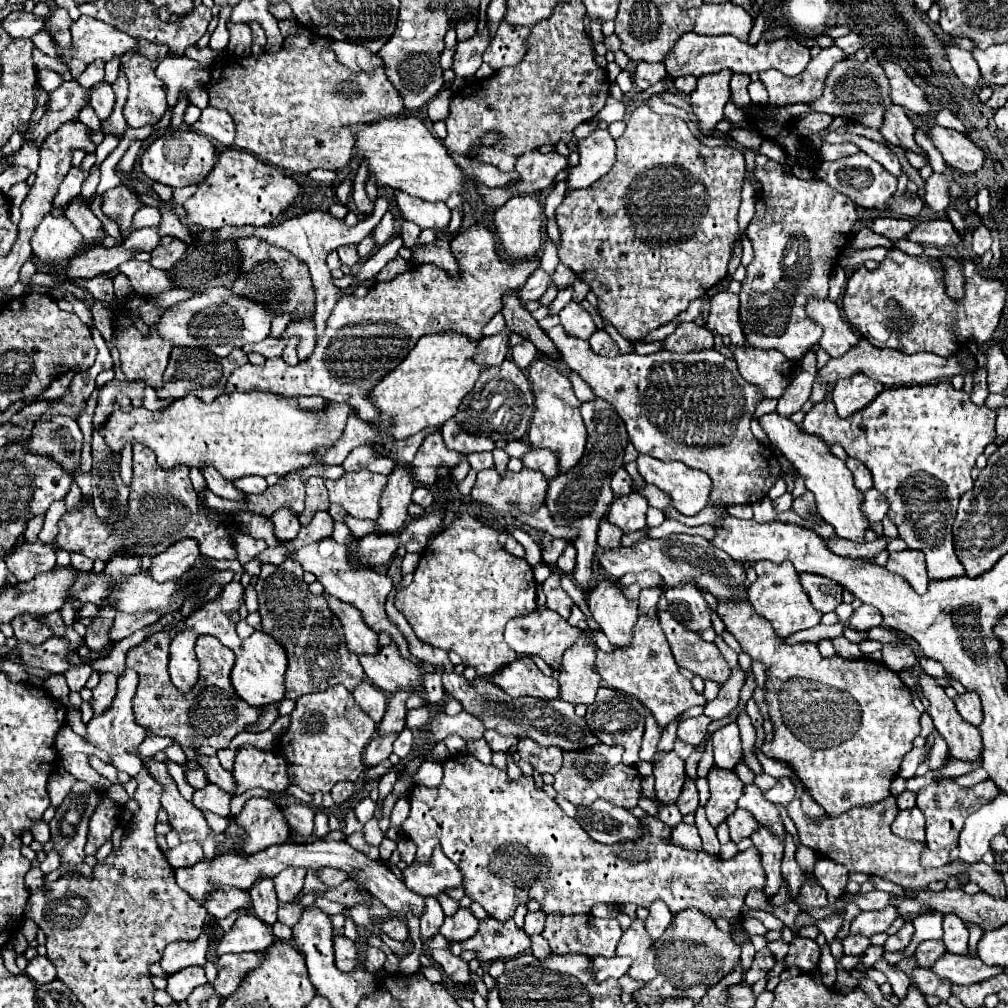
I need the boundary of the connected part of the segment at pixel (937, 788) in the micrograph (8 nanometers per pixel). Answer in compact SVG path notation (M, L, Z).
M935 778L933 784L921 788L917 792L917 806L927 818L927 846L929 850L953 850L957 848L959 832L963 828L963 822L969 814L973 814L979 806L989 802L999 794L999 788L991 780L983 780L971 788L959 786L953 778Z

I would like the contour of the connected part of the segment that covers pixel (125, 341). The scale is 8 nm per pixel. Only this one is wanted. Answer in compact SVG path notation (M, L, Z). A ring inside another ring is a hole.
M131 322L131 326L125 332L121 332L119 340L117 340L117 350L121 354L121 370L123 370L125 378L127 380L143 380L151 388L159 388L161 386L161 376L163 376L163 372L167 368L171 348L173 346L169 342L163 342L153 330L151 330L149 338L143 338L143 334Z

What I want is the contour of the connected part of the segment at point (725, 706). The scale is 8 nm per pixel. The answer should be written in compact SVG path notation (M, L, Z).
M741 668L732 669L731 678L727 684L721 686L721 694L713 700L705 704L705 716L709 716L711 720L721 720L725 718L739 702L739 690L745 684L745 674L741 672Z

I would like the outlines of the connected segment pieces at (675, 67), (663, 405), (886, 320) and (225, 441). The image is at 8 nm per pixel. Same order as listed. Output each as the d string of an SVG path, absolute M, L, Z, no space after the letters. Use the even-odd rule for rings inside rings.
M687 32L677 40L671 54L663 62L665 62L667 74L671 78L679 78L679 76L687 76L687 74L701 76L701 74L719 72L723 68L729 68L737 74L753 74L753 72L763 72L763 70L775 68L775 70L783 72L785 76L797 76L809 64L809 50L793 38L779 38L779 40L761 38L757 44L749 44L731 34L699 36L699 34Z
M563 326L545 332L567 366L579 372L593 394L615 406L637 452L659 460L681 460L687 466L707 472L712 480L712 503L755 504L767 496L769 488L781 476L781 466L773 450L761 446L749 430L755 404L763 400L763 392L741 378L735 360L725 358L717 350L689 354L661 350L651 356L629 352L605 358L595 354L587 340L569 336ZM649 384L653 384L653 412L649 412L647 404Z
M889 250L885 260L877 266L877 270L867 270L865 266L859 266L853 276L847 282L845 294L843 294L843 310L847 314L847 320L863 334L863 337L869 336L870 332L877 329L877 325L881 325L881 338L868 338L869 341L875 342L877 347L895 348L901 350L905 354L915 354L915 352L935 352L939 356L951 356L955 354L963 344L967 342L975 342L975 344L985 344L991 340L997 324L999 324L999 316L1001 310L1005 306L1005 298L1007 298L1007 290L1003 280L999 278L991 278L987 276L987 272L981 272L975 260L959 260L961 264L961 272L965 276L965 294L961 300L953 300L947 294L945 288L945 268L941 264L941 260L937 258L927 258L927 256L909 256L901 250Z
M247 390L221 394L209 404L195 396L183 396L155 412L143 406L117 408L97 432L115 454L121 454L125 444L139 442L149 446L157 454L159 466L167 470L177 464L213 466L225 480L233 482L249 474L285 476L291 470L323 464L313 456L313 448L331 446L341 436L349 412L355 412L349 404L333 404L323 412L309 414L297 406L295 398Z

